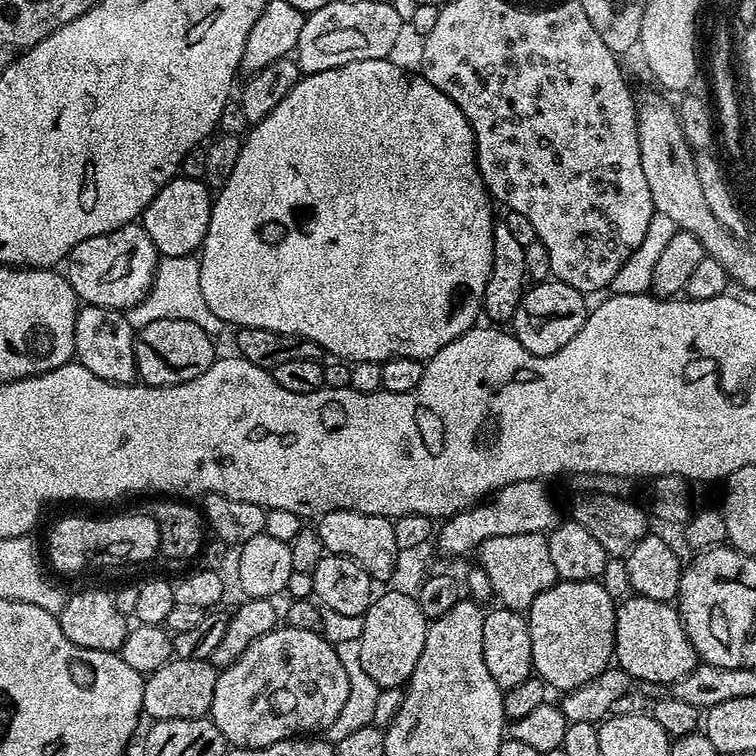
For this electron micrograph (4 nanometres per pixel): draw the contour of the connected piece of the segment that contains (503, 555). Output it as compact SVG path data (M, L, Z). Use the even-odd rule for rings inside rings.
M543 533L507 535L490 538L478 549L479 565L484 567L495 592L495 599L505 608L527 611L536 596L554 585L558 577Z

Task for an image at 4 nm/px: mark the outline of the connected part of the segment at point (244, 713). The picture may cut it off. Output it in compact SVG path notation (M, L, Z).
M278 626L271 634L254 640L235 663L218 674L210 718L222 730L229 745L262 749L295 736L324 732L338 718L349 690L348 677L338 654L321 633Z

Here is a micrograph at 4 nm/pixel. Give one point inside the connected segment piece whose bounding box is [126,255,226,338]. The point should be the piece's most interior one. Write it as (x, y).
(176, 292)

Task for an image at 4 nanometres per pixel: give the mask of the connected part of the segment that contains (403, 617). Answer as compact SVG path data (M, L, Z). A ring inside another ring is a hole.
M404 592L379 593L363 618L360 661L364 671L381 689L403 687L420 660L429 627L429 621L416 598L411 593L408 595Z

